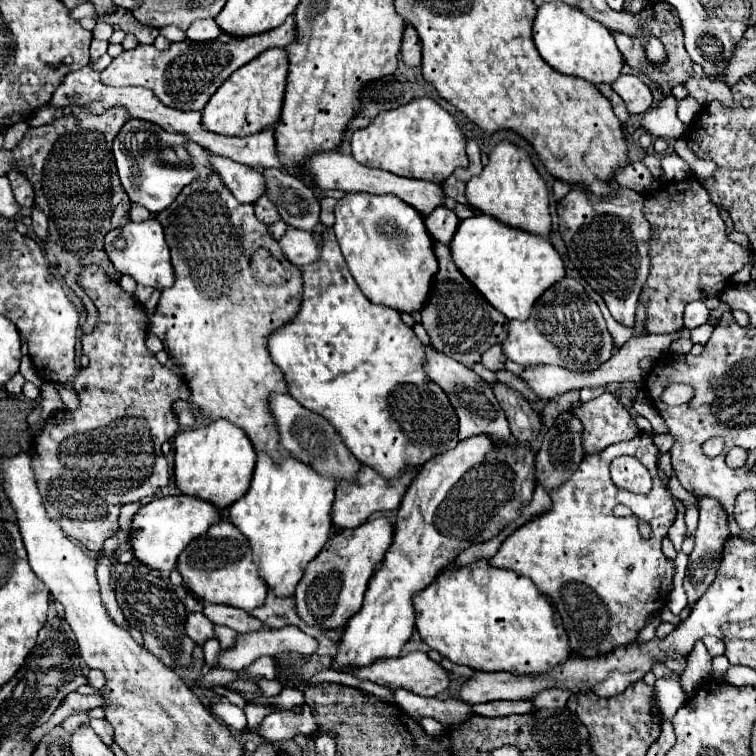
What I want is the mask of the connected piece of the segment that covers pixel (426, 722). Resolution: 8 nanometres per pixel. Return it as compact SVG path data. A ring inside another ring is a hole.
M424 717L420 720L420 724L424 731L433 738L439 737L444 732L444 727L441 723L433 718Z

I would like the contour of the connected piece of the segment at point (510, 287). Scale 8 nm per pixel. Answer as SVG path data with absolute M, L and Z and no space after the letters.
M481 213L459 223L449 249L457 269L461 269L481 295L507 319L525 321L537 297L565 277L565 265L549 241L539 235L511 229Z

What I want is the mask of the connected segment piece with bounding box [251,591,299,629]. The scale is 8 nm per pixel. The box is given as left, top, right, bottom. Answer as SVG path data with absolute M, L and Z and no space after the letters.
M271 591L267 593L267 599L261 607L251 611L253 617L261 619L267 627L281 629L287 625L297 625L297 613L295 613L295 601L293 599L281 599L275 597Z

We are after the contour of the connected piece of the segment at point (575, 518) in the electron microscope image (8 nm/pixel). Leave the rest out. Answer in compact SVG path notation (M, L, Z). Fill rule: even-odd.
M635 435L629 441L613 443L599 455L587 455L579 469L573 473L573 477L551 493L553 507L551 511L535 517L533 521L527 521L525 527L519 527L515 533L511 533L503 545L499 547L497 555L489 561L493 567L505 567L513 569L519 575L527 575L533 579L537 589L547 595L553 603L557 613L561 615L565 633L569 637L571 653L577 657L601 657L617 649L619 645L633 643L639 635L639 631L647 625L649 617L659 613L669 599L669 593L673 589L673 577L675 577L675 565L671 559L667 559L661 551L661 541L667 535L667 529L675 521L675 505L673 495L665 487L665 483L657 477L657 447L649 435ZM631 455L639 459L653 477L653 491L647 495L635 495L621 487L617 487L611 481L609 475L609 463L615 457ZM617 503L623 503L631 509L629 517L613 517L613 507ZM639 521L647 521L651 525L651 539L645 541L639 533Z

